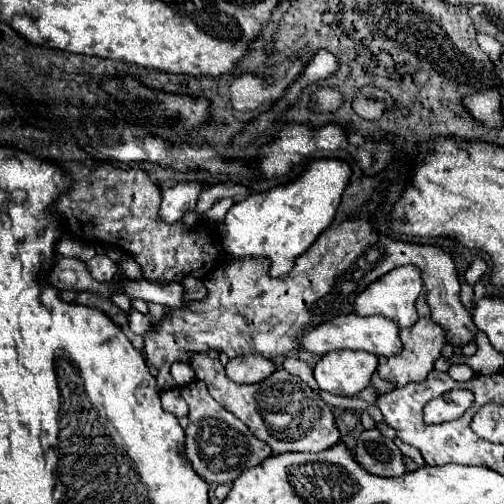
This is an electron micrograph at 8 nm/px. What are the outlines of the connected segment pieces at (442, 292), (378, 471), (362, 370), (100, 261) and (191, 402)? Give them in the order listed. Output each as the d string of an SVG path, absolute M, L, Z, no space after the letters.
M368 215L354 221L342 221L338 227L324 231L316 243L296 259L296 265L288 277L268 277L268 261L230 261L228 267L218 265L214 271L204 277L204 285L208 289L208 295L202 301L192 301L186 307L166 307L164 319L154 323L148 333L144 333L144 357L150 365L158 369L158 385L160 389L172 389L176 383L170 375L170 365L176 361L186 361L194 353L204 351L218 351L232 357L240 355L262 355L266 359L286 355L292 349L298 349L298 335L304 327L314 327L318 323L330 321L338 315L350 313L356 297L360 291L364 291L372 281L388 273L390 269L396 269L400 265L414 265L422 271L422 281L426 285L426 301L432 313L432 321L444 329L446 343L452 347L464 347L468 343L476 341L478 329L472 325L470 313L460 303L460 281L454 267L454 261L448 253L444 253L440 247L434 245L414 245L414 243L398 243L390 237L378 235L368 221Z
M376 427L362 431L356 443L356 461L372 475L400 477L406 473L404 455L392 439L384 437Z
M332 351L314 367L314 379L320 389L332 395L352 397L370 385L378 367L378 357L366 351Z
M96 255L96 257L88 259L86 267L96 281L112 281L118 273L118 265L104 255Z
M194 379L192 383L184 385L182 397L190 407L190 425L186 429L186 457L206 483L232 483L246 469L260 465L266 457L272 455L272 449L264 441L254 437L252 431L234 413L230 413L210 397L204 381Z

